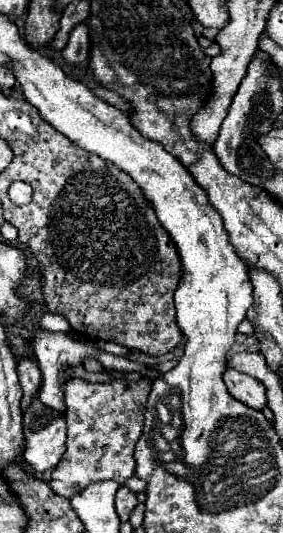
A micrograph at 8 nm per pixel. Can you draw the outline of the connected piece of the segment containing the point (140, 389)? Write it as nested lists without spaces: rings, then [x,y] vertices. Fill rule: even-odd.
[[[148,378],[140,382],[112,380],[110,384],[70,380],[66,384],[68,450],[64,452],[64,458],[60,458],[50,480],[50,486],[58,496],[70,498],[94,480],[116,480],[124,484],[126,478],[134,476],[134,446],[142,434],[150,384]]]

